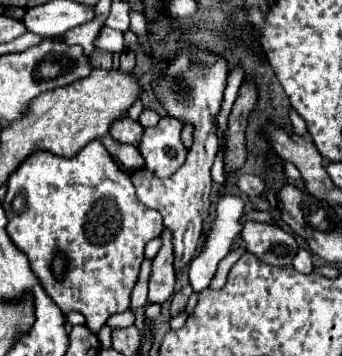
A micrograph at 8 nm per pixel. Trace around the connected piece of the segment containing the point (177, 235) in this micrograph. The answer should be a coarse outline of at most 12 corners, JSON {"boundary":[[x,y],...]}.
{"boundary":[[183,47],[153,83],[193,147],[169,179],[143,169],[137,197],[163,215],[173,265],[195,257],[213,187],[227,61]]}

